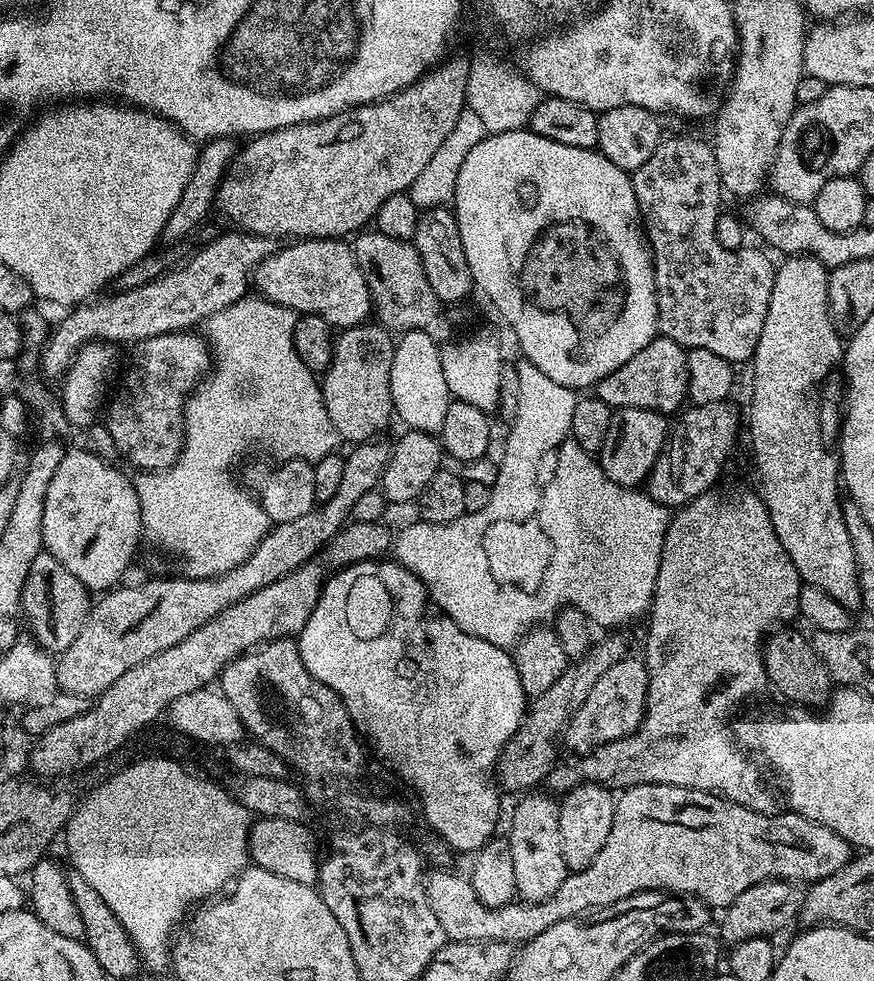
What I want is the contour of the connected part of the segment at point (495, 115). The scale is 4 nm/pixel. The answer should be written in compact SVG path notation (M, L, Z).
M495 48L478 56L474 68L469 73L465 90L465 107L481 119L487 133L496 135L523 129L532 119L533 113L542 101L539 87L531 80L504 67Z

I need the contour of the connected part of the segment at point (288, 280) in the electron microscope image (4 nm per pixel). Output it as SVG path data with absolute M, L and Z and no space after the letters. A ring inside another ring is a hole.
M305 239L289 244L292 244L289 248L273 256L265 255L255 265L254 288L256 286L263 299L281 308L290 308L296 314L320 316L340 330L355 328L369 319L373 311L372 297L356 265L356 255L343 239Z

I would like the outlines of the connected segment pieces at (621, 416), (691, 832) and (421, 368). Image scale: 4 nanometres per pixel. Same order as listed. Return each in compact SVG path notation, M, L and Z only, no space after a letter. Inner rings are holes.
M617 408L610 418L610 430L606 430L606 442L598 453L598 461L607 478L631 489L641 485L652 472L670 435L670 424L654 410L641 408ZM640 483L640 484L638 484Z
M635 784L633 788L623 789L619 793L616 820L610 826L610 838L606 846L602 846L598 858L594 858L594 862L590 862L590 866L581 872L572 872L550 898L491 908L478 898L478 894L474 894L471 879L464 877L463 880L448 872L436 872L433 876L431 873L427 890L434 914L438 922L442 922L442 930L449 941L458 944L499 942L524 946L558 922L569 920L571 916L583 916L593 908L605 908L608 904L625 900L639 892L663 890L697 896L713 909L724 910L734 902L734 898L738 898L738 894L742 894L742 890L750 890L750 886L758 882L774 879L815 882L834 874L849 859L850 846L841 836L796 812L767 816L733 800L726 800L714 792L669 784Z
M428 330L418 332L403 333L395 341L396 353L394 354L394 362L391 366L390 384L392 390L392 407L397 417L408 423L409 429L417 432L439 433L442 422L446 418L446 410L450 403L448 387L446 386L446 377L442 375L442 358L440 357L441 345L436 344L436 340L432 337L433 333Z

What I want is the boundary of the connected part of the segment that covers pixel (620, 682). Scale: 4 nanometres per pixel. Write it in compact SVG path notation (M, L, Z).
M620 658L609 668L605 667L596 677L594 686L589 688L579 707L572 714L572 749L578 754L585 751L584 740L613 742L622 740L644 722L648 702L648 666L643 659Z

